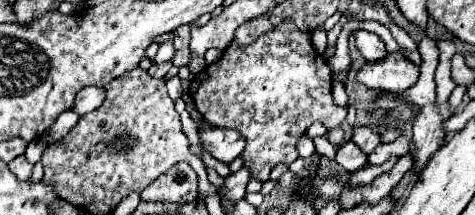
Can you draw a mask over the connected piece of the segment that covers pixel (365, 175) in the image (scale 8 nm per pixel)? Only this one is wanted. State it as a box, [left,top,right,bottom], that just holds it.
[350,157,398,185]

